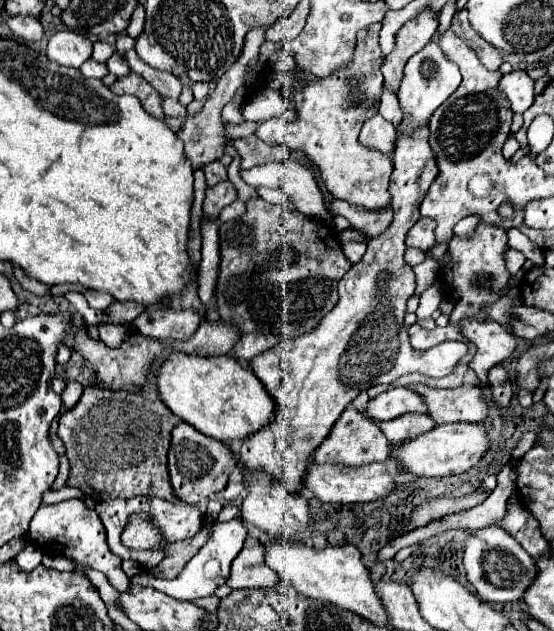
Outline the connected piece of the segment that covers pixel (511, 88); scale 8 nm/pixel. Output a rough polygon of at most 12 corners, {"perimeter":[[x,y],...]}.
{"perimeter":[[523,70],[501,78],[499,88],[513,112],[525,112],[535,82]]}

